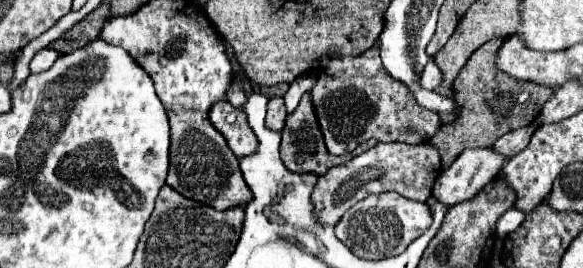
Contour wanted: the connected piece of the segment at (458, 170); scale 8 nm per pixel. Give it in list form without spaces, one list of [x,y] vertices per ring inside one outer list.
[[[468,148],[448,170],[440,172],[432,196],[446,206],[470,200],[502,170],[504,162],[506,158],[492,148]]]

